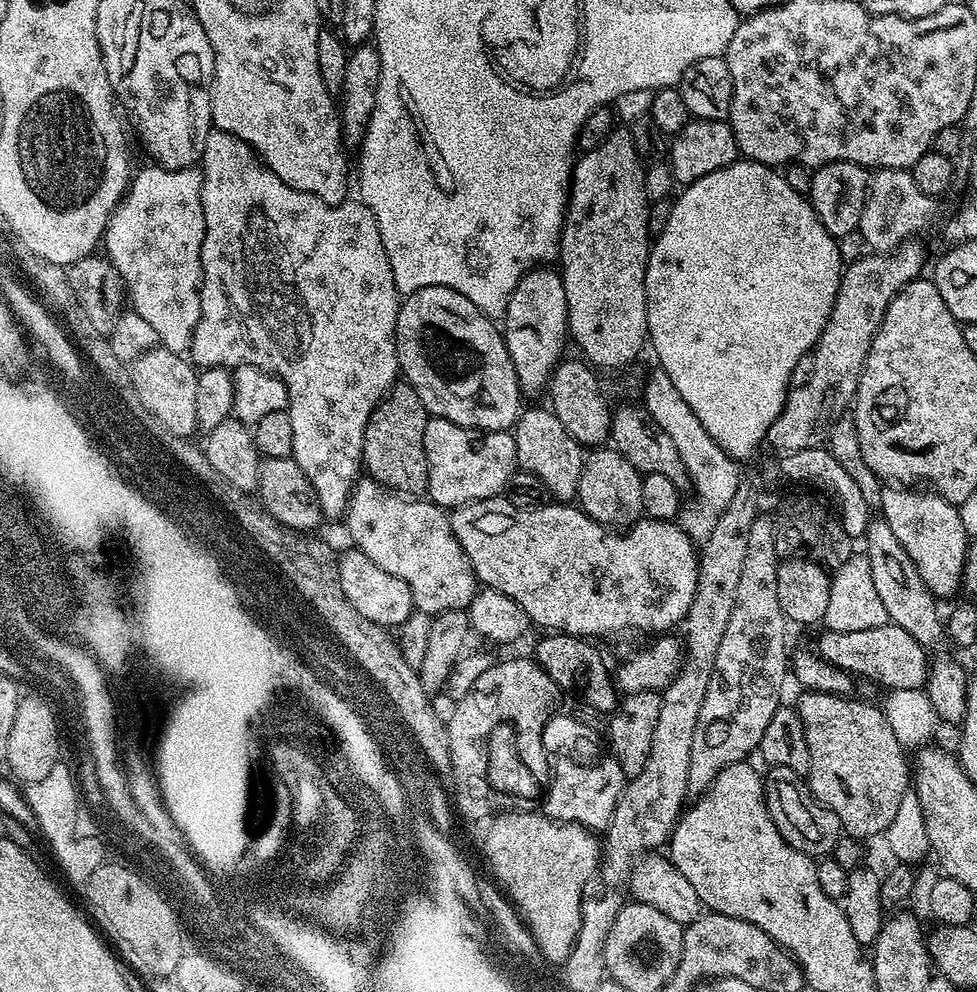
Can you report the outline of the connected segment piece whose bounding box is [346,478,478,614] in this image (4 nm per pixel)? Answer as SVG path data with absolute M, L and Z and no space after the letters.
M360 478L357 479L351 496L348 497L346 513L348 532L356 543L353 545L362 554L366 554L366 558L370 558L374 566L382 566L386 574L402 578L402 582L410 586L413 605L421 613L427 614L467 609L478 591L476 572L454 534L451 519L447 515L436 516L436 512L438 513L437 505L427 498L405 498L371 478Z

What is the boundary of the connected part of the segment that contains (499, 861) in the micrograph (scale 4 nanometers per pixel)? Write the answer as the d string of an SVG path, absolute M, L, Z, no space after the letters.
M531 810L527 816L520 814L516 816L512 815L511 819L503 822L502 834L503 835L501 835L495 846L493 846L492 849L489 849L492 854L492 864L495 865L500 876L504 877L505 882L509 883L509 888L512 890L513 894L513 904L515 905L515 909L527 925L528 931L530 931L533 938L536 939L536 945L539 948L539 955L552 964L556 963L556 966L563 965L564 961L567 960L568 955L570 954L570 950L574 946L576 935L580 929L580 911L586 899L586 891L584 892L584 887L587 886L588 879L590 879L595 872L597 875L598 869L602 864L601 841L598 839L595 831L586 829L581 824L565 824L559 820L552 819L552 817L547 814L541 814L536 810Z

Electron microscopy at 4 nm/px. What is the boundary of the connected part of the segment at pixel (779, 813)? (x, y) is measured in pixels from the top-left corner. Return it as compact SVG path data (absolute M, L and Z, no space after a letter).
M786 766L769 767L767 771L762 776L764 801L774 826L778 826L778 834L799 852L813 858L827 857L836 849L842 835L840 819L815 796L805 777Z

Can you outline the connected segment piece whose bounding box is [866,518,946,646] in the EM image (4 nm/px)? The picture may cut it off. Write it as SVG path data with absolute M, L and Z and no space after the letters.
M882 518L869 519L866 543L868 543L866 555L870 560L871 577L874 580L874 586L878 589L878 598L882 598L882 606L886 606L886 614L889 621L902 626L902 630L906 630L919 644L931 646L931 644L939 642L940 636L942 640L946 628L942 623L942 616L940 620L939 610L936 609L936 604L938 604L937 597L933 596L932 591L922 582L922 576L918 574L918 568L914 566L910 554L906 554L906 549L902 547L902 542L898 542L898 537L894 535L894 530L890 530L890 526Z

